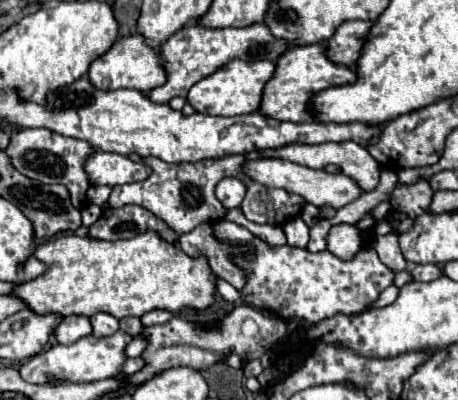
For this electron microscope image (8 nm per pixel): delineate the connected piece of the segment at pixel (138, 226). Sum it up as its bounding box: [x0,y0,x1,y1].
[89,205,179,243]

